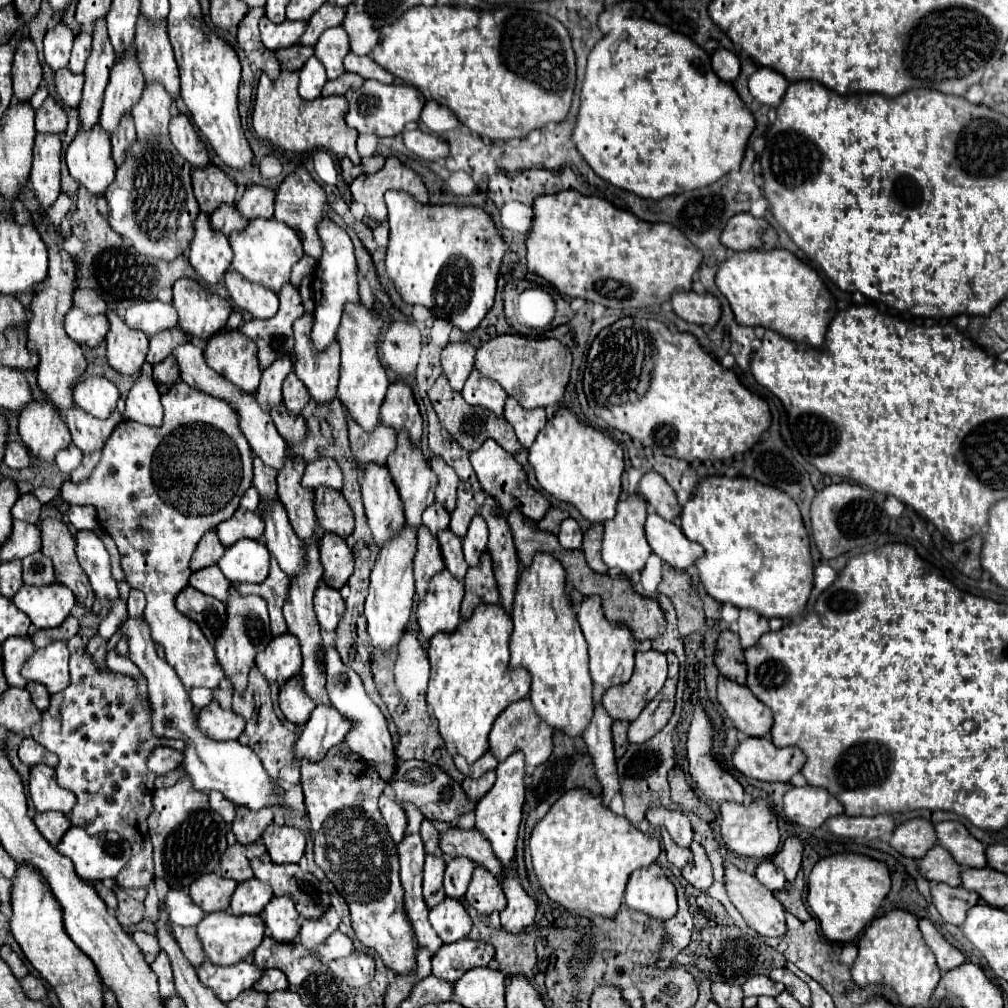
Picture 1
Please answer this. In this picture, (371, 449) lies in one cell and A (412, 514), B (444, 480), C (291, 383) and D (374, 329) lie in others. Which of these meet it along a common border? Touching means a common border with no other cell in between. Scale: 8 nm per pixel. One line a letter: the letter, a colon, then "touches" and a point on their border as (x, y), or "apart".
A: touches (393, 449)
B: apart
C: apart
D: touches (361, 425)

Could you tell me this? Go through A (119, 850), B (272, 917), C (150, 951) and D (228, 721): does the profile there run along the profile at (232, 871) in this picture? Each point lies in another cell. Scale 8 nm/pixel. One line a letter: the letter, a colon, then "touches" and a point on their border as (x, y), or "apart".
A: apart
B: apart
C: apart
D: apart

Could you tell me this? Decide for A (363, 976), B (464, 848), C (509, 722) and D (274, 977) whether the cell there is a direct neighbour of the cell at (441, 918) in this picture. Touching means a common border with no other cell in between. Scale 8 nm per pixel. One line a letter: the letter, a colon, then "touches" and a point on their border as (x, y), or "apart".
A: apart
B: apart
C: apart
D: apart

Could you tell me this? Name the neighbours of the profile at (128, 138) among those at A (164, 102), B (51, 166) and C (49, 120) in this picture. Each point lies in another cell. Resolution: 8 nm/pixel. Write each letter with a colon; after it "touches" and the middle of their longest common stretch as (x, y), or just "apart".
A: touches (134, 125)
B: apart
C: apart

